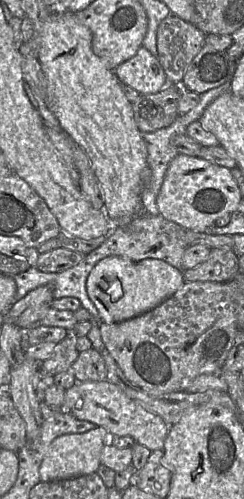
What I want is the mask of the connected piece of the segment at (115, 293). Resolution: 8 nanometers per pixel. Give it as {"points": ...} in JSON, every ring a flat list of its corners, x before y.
{"points":[[122,256,100,260,86,281,87,294,98,310,101,322,123,322,146,313,170,298,185,283,183,271,160,259,132,261]]}

